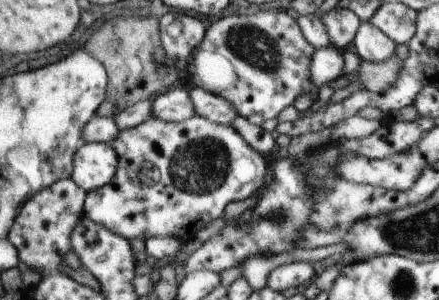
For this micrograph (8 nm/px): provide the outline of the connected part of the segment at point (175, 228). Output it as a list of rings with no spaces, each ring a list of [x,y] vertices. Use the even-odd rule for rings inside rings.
[[[198,115],[184,121],[165,121],[161,118],[150,117],[148,121],[142,122],[141,125],[120,132],[120,136],[111,145],[118,151],[118,158],[121,158],[117,176],[114,177],[114,180],[109,185],[88,193],[88,198],[85,202],[85,218],[103,224],[108,230],[112,230],[114,234],[124,236],[128,242],[131,242],[132,238],[140,238],[143,241],[147,241],[149,238],[178,238],[185,245],[192,240],[196,232],[206,228],[212,220],[220,219],[223,215],[224,206],[228,202],[240,200],[240,198],[248,196],[250,192],[254,192],[262,184],[262,178],[266,174],[266,160],[237,133],[237,130],[234,130],[234,127],[210,122],[210,119]]]

